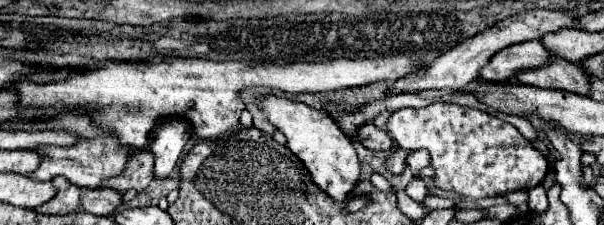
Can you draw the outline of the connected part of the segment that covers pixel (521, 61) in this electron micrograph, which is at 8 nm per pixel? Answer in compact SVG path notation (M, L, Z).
M538 40L514 44L490 58L490 64L486 64L486 68L482 70L482 78L488 82L506 82L522 70L548 66L552 58L554 54L546 50L544 44Z

